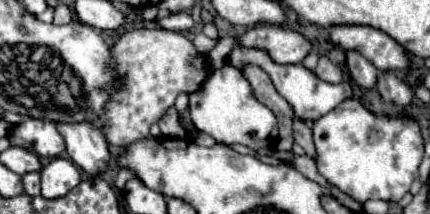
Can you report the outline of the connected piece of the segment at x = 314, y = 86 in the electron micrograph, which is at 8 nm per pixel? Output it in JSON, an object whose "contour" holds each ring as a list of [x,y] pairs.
{"contour":[[[238,44],[238,46],[234,46],[232,52],[226,56],[226,64],[234,66],[234,68],[238,68],[238,70],[242,70],[242,68],[248,66],[248,64],[254,64],[254,66],[262,68],[262,70],[270,76],[270,80],[272,80],[272,84],[276,86],[278,94],[288,100],[288,104],[294,108],[296,118],[300,118],[300,120],[316,120],[316,118],[328,114],[332,108],[336,108],[342,100],[346,100],[346,98],[352,96],[352,88],[350,88],[348,82],[330,84],[330,82],[320,80],[314,72],[310,72],[310,70],[304,68],[302,64],[276,64],[276,62],[268,56],[268,52],[266,52],[264,48],[246,48],[246,46],[240,46],[240,44]]]}

